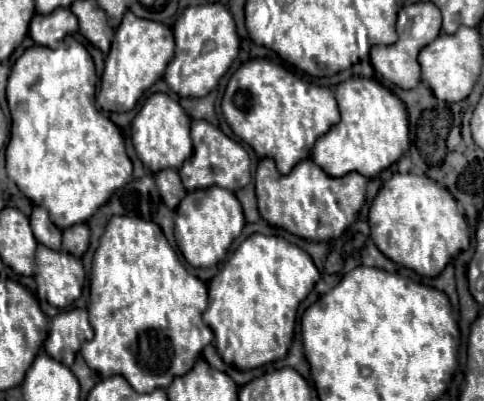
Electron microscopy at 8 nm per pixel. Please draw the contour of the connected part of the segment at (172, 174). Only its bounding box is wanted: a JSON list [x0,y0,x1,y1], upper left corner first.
[155,169,187,209]

